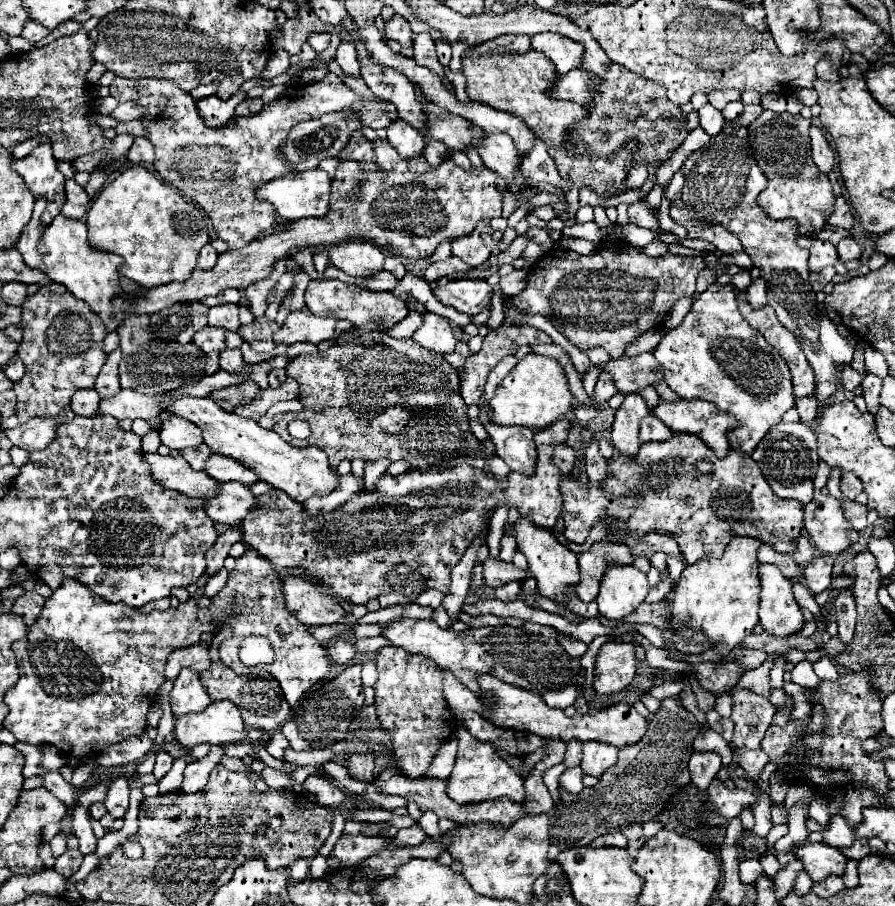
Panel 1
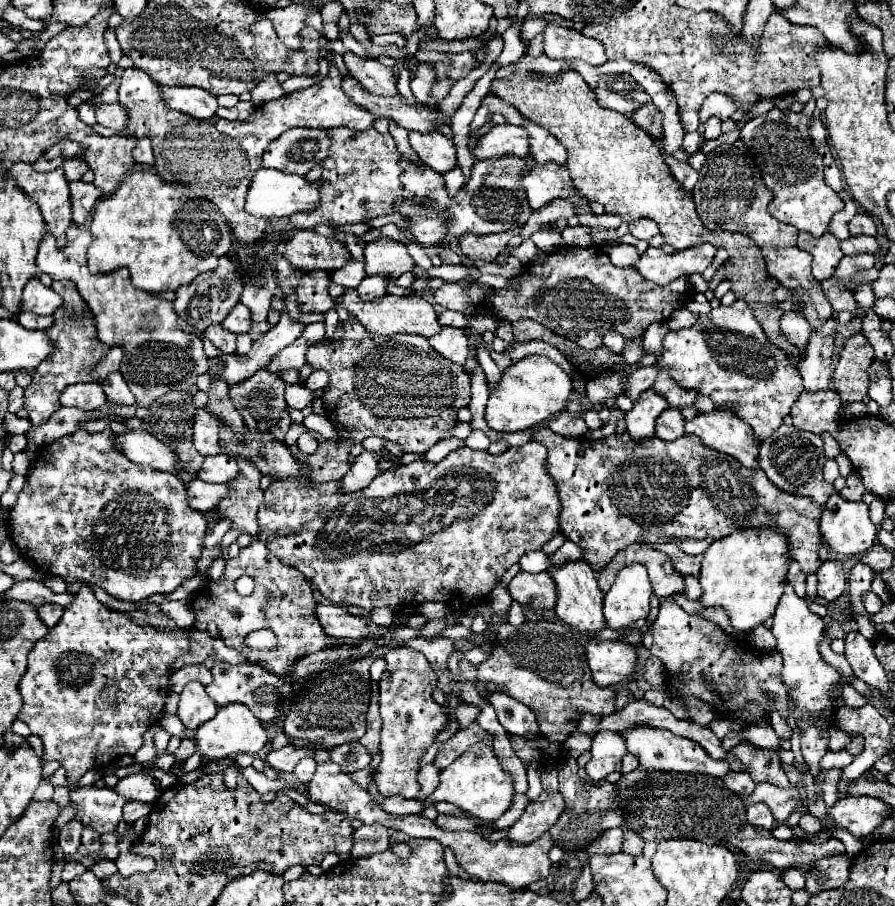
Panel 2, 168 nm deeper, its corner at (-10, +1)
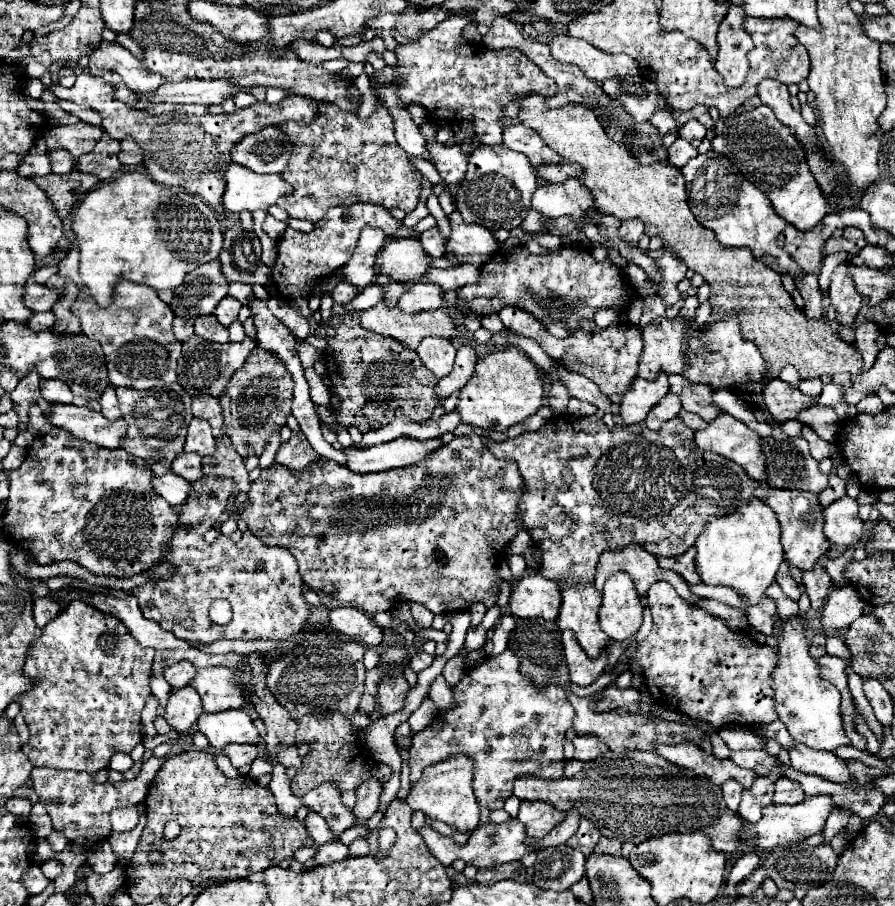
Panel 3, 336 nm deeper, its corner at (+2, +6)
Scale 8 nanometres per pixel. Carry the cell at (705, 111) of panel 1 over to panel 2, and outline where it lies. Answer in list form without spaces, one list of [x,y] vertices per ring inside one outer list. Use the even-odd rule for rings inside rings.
[[[710,117],[710,119],[706,121],[704,137],[706,137],[706,139],[716,139],[716,137],[720,137],[720,133],[722,133],[722,129],[720,129],[720,119],[718,119],[718,117]]]

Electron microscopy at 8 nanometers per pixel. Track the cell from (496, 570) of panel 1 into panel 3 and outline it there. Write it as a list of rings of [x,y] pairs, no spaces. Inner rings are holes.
[[[542,574],[522,578],[512,592],[510,610],[516,618],[556,620],[560,612],[560,584],[546,580]]]

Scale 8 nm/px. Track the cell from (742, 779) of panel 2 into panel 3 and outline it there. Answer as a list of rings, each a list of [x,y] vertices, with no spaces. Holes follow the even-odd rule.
[[[728,780],[728,784],[722,784],[722,794],[724,794],[724,802],[730,810],[736,810],[740,804],[740,796],[742,796],[742,786],[736,780]]]

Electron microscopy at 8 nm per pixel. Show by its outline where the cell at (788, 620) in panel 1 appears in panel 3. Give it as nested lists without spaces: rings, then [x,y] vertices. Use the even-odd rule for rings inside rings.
[[[800,616],[782,620],[782,630],[776,630],[778,666],[772,674],[776,712],[796,742],[802,742],[806,746],[815,744],[815,748],[819,750],[834,752],[840,746],[850,746],[840,718],[840,692],[830,682],[820,678],[816,660],[808,652],[804,632],[806,624]]]

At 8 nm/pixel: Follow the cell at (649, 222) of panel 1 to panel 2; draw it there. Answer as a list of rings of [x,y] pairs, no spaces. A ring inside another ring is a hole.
[[[642,217],[642,219],[636,219],[636,221],[630,223],[630,233],[632,233],[636,239],[646,239],[646,241],[648,241],[648,239],[652,239],[654,235],[658,235],[658,225],[656,225],[656,221]]]

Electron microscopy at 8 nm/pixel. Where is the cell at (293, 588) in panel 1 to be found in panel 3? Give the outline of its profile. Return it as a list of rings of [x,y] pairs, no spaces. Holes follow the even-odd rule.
[[[336,608],[330,612],[330,626],[350,640],[366,646],[378,646],[384,638],[384,630],[358,608]]]

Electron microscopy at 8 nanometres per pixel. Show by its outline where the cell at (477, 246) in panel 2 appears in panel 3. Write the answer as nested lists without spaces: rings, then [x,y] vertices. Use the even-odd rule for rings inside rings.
[[[454,210],[448,220],[452,234],[446,244],[446,258],[452,264],[482,266],[484,260],[490,260],[496,254],[498,244],[488,228],[480,228],[480,224],[466,224],[458,210]]]

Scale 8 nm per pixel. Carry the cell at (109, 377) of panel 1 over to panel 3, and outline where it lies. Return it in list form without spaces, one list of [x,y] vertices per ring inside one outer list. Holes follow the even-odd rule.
[[[112,386],[102,392],[102,396],[100,396],[100,406],[102,406],[104,418],[108,418],[108,420],[122,418],[120,410],[118,410],[118,398],[116,398],[116,392],[114,392]]]

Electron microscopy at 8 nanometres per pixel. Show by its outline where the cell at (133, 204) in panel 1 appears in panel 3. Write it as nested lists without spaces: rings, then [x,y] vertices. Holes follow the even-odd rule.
[[[142,172],[120,174],[116,180],[90,190],[74,212],[72,232],[80,248],[80,280],[90,288],[102,308],[110,304],[112,294],[106,292],[112,292],[120,278],[134,284],[146,284],[154,290],[180,286],[186,274],[218,258],[224,240],[220,222],[210,204],[196,194],[172,192],[172,188],[152,182]]]

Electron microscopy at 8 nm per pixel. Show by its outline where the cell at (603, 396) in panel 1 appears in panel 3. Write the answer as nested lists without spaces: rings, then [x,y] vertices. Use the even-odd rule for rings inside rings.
[[[656,318],[650,324],[642,328],[644,336],[644,350],[640,356],[640,368],[638,376],[646,380],[654,380],[660,372],[666,374],[680,374],[688,378],[690,382],[706,382],[714,390],[718,388],[730,388],[736,390],[736,386],[744,386],[750,380],[762,382],[764,380],[764,360],[762,354],[758,352],[756,344],[742,340],[740,336],[740,326],[738,318],[726,318],[718,324],[712,324],[706,332],[698,334],[698,324],[694,322],[692,326],[684,324],[678,318]],[[686,360],[692,360],[692,366],[686,364]]]

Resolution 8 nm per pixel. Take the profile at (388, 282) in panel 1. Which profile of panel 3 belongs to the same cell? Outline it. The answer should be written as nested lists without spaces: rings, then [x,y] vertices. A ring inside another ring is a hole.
[[[342,280],[336,288],[334,288],[334,292],[332,292],[332,300],[334,300],[334,304],[340,304],[340,306],[346,306],[356,294],[354,294],[354,288],[356,286],[352,286],[348,280]]]

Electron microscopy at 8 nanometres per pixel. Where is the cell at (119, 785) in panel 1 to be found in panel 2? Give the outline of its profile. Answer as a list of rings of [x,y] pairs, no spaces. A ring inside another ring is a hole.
[[[128,801],[128,805],[124,805],[124,821],[126,823],[134,823],[142,817],[148,815],[148,805],[146,803],[140,803],[140,801]]]

